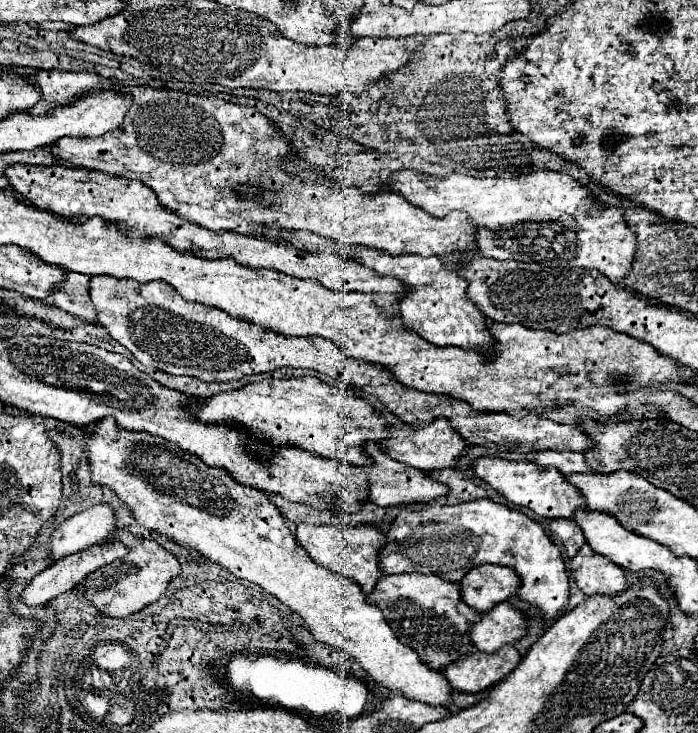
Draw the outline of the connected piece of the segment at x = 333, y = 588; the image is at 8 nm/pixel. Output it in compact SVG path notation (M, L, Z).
M101 418L87 426L85 446L89 454L87 462L91 468L91 484L105 486L111 492L115 492L127 504L131 516L137 520L139 526L159 532L167 536L171 542L183 548L191 548L201 556L209 558L211 562L227 568L237 578L261 586L267 594L283 602L291 612L299 614L303 618L305 628L317 642L335 646L337 650L351 654L375 686L397 690L405 698L427 702L429 706L449 706L451 686L447 678L443 678L441 672L431 670L425 662L419 660L415 650L399 642L391 626L385 622L383 612L367 600L367 596L355 582L311 560L311 556L305 552L303 546L299 546L299 542L287 528L285 518L279 514L275 504L271 504L263 490L239 484L227 470L205 464L195 454L181 450L177 444L167 442L161 436L119 428L115 418Z

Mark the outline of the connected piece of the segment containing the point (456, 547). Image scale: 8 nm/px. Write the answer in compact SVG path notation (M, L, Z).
M489 498L455 506L429 504L421 510L401 510L385 532L385 544L377 554L383 574L419 572L435 574L449 582L459 582L471 568L481 564L509 566L521 580L517 598L541 612L543 626L569 604L569 576L559 548L535 520Z

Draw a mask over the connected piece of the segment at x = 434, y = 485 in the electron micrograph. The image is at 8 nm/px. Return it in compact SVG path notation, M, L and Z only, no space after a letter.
M363 444L363 450L373 460L371 466L367 466L367 498L377 506L399 506L409 502L431 502L443 494L449 492L447 486L431 480L425 472L411 468L407 464L401 464L397 460L391 460L387 454L383 454L377 444Z

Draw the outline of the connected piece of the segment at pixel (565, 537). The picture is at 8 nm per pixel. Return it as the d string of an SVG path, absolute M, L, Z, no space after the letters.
M547 520L547 532L551 532L551 536L563 546L569 558L573 558L585 542L581 528L573 520Z

